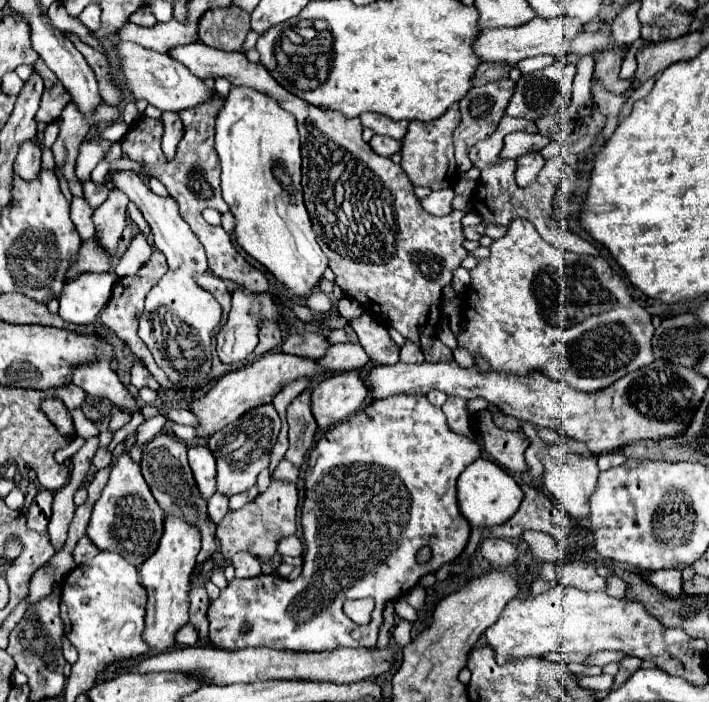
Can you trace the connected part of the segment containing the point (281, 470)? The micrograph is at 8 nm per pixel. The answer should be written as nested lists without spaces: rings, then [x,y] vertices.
[[[284,458],[284,460],[280,460],[280,464],[278,464],[278,468],[276,468],[274,476],[276,476],[278,480],[296,482],[296,480],[298,480],[298,468],[296,468],[296,466],[292,466],[292,464],[288,464],[288,460]]]

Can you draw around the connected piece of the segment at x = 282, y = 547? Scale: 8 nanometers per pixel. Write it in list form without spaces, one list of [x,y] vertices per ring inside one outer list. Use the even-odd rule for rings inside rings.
[[[286,536],[278,542],[280,556],[302,556],[302,542],[296,536]]]

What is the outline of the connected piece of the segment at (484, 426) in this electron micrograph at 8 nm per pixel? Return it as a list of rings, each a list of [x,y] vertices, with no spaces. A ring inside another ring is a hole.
[[[482,410],[476,414],[474,420],[478,428],[478,436],[484,444],[484,450],[504,468],[512,472],[526,472],[526,460],[524,452],[528,448],[528,438],[524,432],[508,432],[494,426],[492,416],[488,410]]]

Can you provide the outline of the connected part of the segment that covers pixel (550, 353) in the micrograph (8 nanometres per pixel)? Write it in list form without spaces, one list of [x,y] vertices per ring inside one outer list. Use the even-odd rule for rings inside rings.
[[[522,218],[512,220],[512,224],[508,226],[506,232],[506,240],[494,240],[490,244],[490,256],[480,260],[472,270],[470,270],[470,286],[463,295],[466,303],[464,311],[461,315],[460,328],[458,328],[458,346],[466,348],[470,352],[470,356],[474,360],[484,358],[490,368],[494,370],[506,370],[506,372],[516,372],[516,374],[524,374],[524,372],[532,372],[538,370],[540,374],[552,378],[552,380],[560,380],[560,382],[568,382],[570,386],[582,390],[582,392],[594,392],[600,388],[610,386],[612,382],[620,380],[622,376],[626,376],[628,372],[634,372],[638,368],[648,366],[654,360],[654,352],[652,352],[652,336],[654,336],[654,326],[652,326],[652,316],[630,296],[626,282],[610,268],[610,264],[602,258],[602,256],[588,256],[588,254],[574,254],[574,252],[566,252],[560,248],[554,248],[550,244],[546,244],[540,234],[536,232],[536,228]]]

